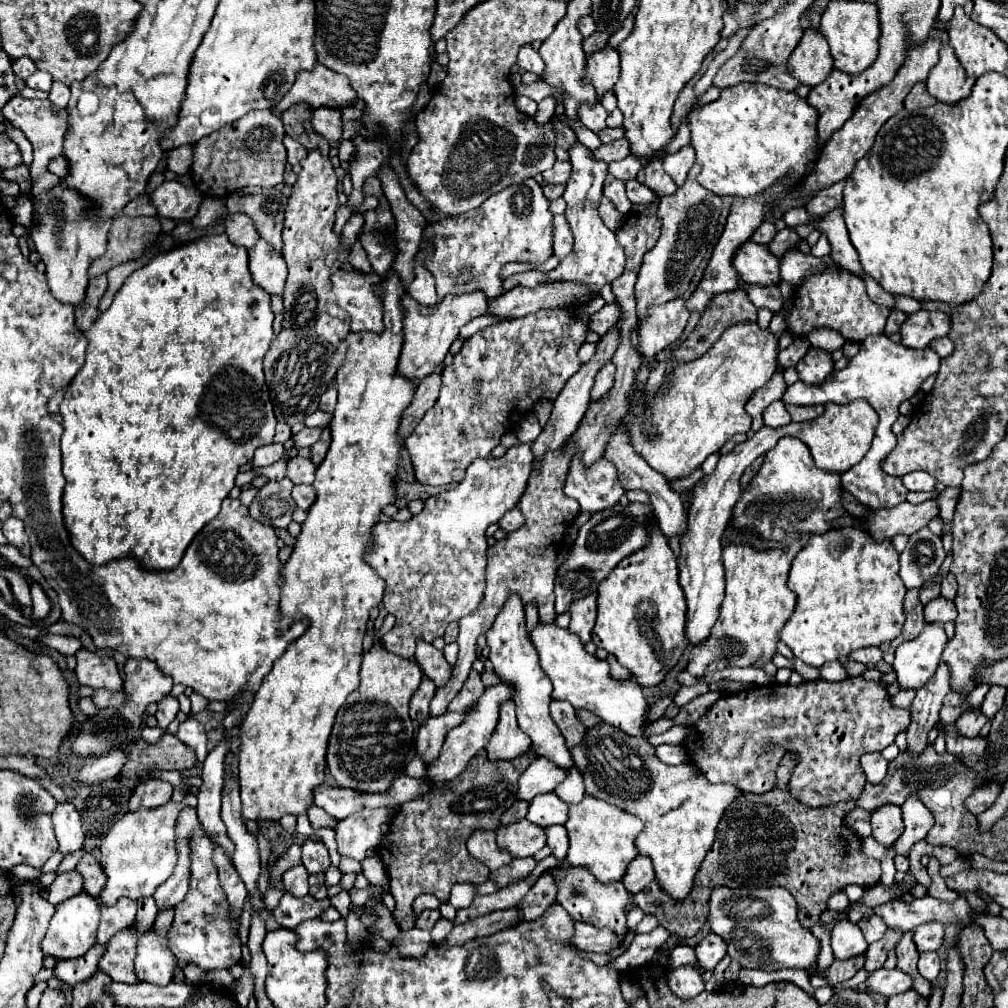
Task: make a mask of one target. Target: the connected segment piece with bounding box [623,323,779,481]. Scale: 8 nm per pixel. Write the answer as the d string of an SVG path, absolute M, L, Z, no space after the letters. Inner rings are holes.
M739 323L739 325L731 327L731 329L727 329L727 331L721 335L721 339L719 339L705 355L701 355L699 359L687 361L687 363L675 363L673 369L667 371L667 375L665 375L667 385L661 385L659 391L655 393L655 397L649 397L649 399L647 399L647 395L645 395L643 389L631 393L631 397L629 397L629 411L627 411L625 417L623 417L627 435L629 435L629 443L633 445L633 449L637 451L637 455L641 455L641 457L643 457L657 473L661 473L667 481L675 481L675 479L679 479L679 477L683 477L683 475L691 475L691 471L695 471L697 467L701 467L703 461L705 461L711 453L717 453L717 451L725 445L727 439L731 439L735 433L747 433L747 431L749 431L749 427L751 427L751 417L747 415L747 411L745 411L743 407L745 407L745 403L749 401L749 397L753 395L753 391L759 389L761 385L765 385L765 383L771 379L771 375L777 371L777 353L779 353L779 349L777 349L777 339L771 335L771 331L763 331L757 323Z

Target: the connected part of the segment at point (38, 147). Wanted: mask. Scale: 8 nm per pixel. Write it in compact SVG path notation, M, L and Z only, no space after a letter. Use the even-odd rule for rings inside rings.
M15 95L3 109L3 117L17 129L21 129L25 133L25 137L31 141L33 145L33 153L35 153L35 159L29 167L31 171L31 179L33 179L33 189L31 189L31 201L35 203L37 197L43 193L43 191L49 191L53 189L57 183L59 183L59 177L57 175L51 175L47 171L47 165L53 157L61 155L63 153L63 135L67 131L67 111L53 105L49 99L41 101L41 99L25 99L21 95Z

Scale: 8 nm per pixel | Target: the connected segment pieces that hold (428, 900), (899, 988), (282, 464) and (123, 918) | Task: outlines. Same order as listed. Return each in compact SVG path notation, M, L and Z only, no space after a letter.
M421 895L419 899L415 899L415 903L413 903L413 913L415 913L415 917L423 911L423 909L439 909L439 899L437 897L433 897L433 895Z
M877 969L873 973L869 973L867 977L867 991L869 993L877 993L877 995L885 995L885 997L891 997L895 993L903 993L907 989L911 989L911 983L913 979L899 971L899 969Z
M279 459L277 463L269 465L269 467L263 467L263 469L253 469L255 473L259 475L265 475L269 481L281 481L285 477L285 469L287 469L287 461L285 459Z
M119 899L113 907L101 905L101 925L97 941L105 945L117 931L135 923L135 911L137 911L137 901L131 899Z

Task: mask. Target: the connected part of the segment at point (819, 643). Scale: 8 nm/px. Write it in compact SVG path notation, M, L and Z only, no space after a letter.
M841 527L827 535L813 535L805 547L795 555L789 573L789 589L797 593L797 609L793 617L779 631L779 637L789 649L807 665L821 667L827 661L837 661L855 649L891 643L901 637L905 623L903 599L905 585L899 577L899 553L889 539L875 541L863 527Z

